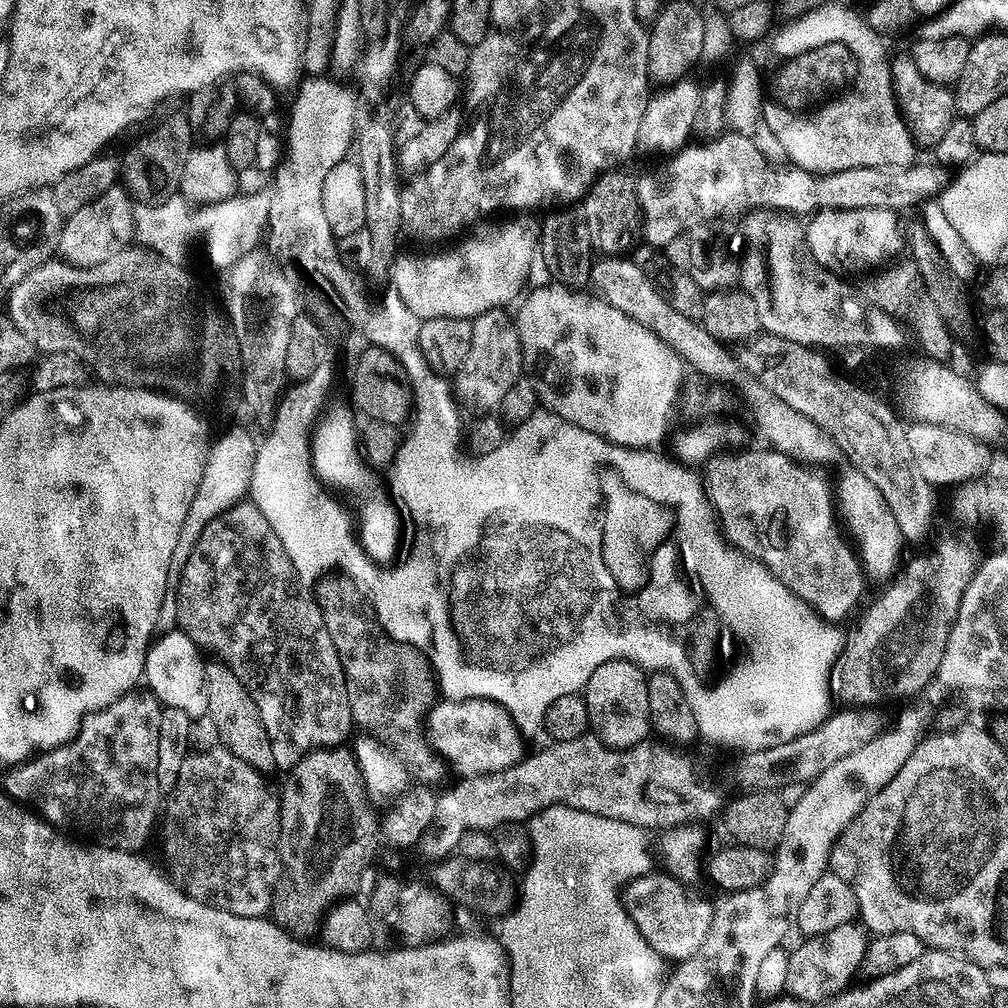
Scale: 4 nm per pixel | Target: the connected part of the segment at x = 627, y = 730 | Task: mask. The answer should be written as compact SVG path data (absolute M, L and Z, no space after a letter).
M626 658L602 662L602 666L598 666L594 674L590 674L590 682L586 682L582 695L586 702L591 731L599 736L603 744L610 748L633 748L649 739L652 719L645 669L632 664Z

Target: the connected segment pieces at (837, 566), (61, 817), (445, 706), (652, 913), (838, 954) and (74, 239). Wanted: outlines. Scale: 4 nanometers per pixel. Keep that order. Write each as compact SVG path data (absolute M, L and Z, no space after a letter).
M737 451L737 456L722 454L722 457L713 459L706 468L706 486L714 497L714 508L727 539L735 547L763 561L774 575L787 582L797 595L815 605L821 613L829 617L846 615L859 602L864 584L866 585L866 576L857 553L844 545L845 537L834 515L834 496L830 484L828 488L827 482L816 473L819 471L791 460L781 452L746 451Z
M127 692L100 712L91 712L80 724L80 731L69 744L54 748L51 752L39 753L9 771L3 777L3 791L25 806L34 805L35 811L52 827L65 833L105 844L107 848L140 852L152 836L152 823L155 820L157 823L158 809L162 804L158 782L158 730L162 726L163 713L164 708L151 692Z
M441 699L433 705L426 728L436 751L451 767L453 764L464 778L506 770L526 755L524 740L520 737L522 729L516 724L511 713L495 700Z
M656 875L634 876L628 880L622 888L622 908L625 913L628 911L631 927L643 943L649 944L665 961L680 962L686 956L684 944L693 943L692 928L699 929L702 922L709 920L713 905L694 900L670 877Z
M856 922L834 926L834 930L826 930L826 934L801 939L801 944L788 952L790 967L786 973L785 993L791 999L801 1000L810 1006L823 1005L825 1000L839 996L855 981L852 979L856 972L858 976L863 969L869 939L869 933Z
M117 186L106 190L94 202L86 202L82 210L71 213L65 219L64 227L60 230L59 255L69 264L77 264L80 268L98 266L108 258L114 258L124 248L133 243L136 227L132 210L134 201L123 187Z

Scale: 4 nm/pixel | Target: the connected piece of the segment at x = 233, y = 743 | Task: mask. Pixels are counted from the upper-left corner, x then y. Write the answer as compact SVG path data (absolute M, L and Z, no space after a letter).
M219 662L209 663L204 669L204 680L207 682L208 710L207 715L218 722L220 739L223 747L233 752L242 762L249 764L261 774L275 773L277 771L274 760L274 750L270 738L266 734L266 726L262 722L262 714L248 693L248 688L225 664Z

